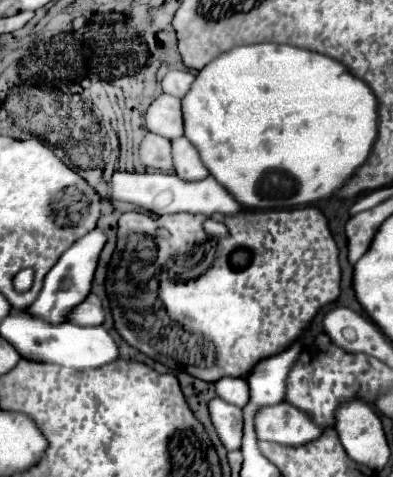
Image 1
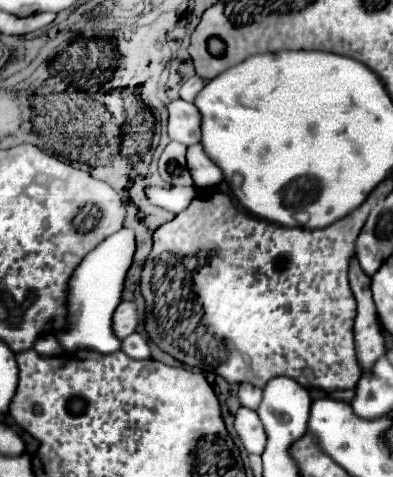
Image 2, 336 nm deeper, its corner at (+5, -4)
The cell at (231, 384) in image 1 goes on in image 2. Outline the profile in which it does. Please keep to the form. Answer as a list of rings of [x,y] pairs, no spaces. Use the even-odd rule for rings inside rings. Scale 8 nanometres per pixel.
[[[240,384],[238,396],[240,396],[242,406],[246,406],[250,410],[256,410],[260,406],[260,402],[262,402],[262,388],[256,388],[252,384]]]

